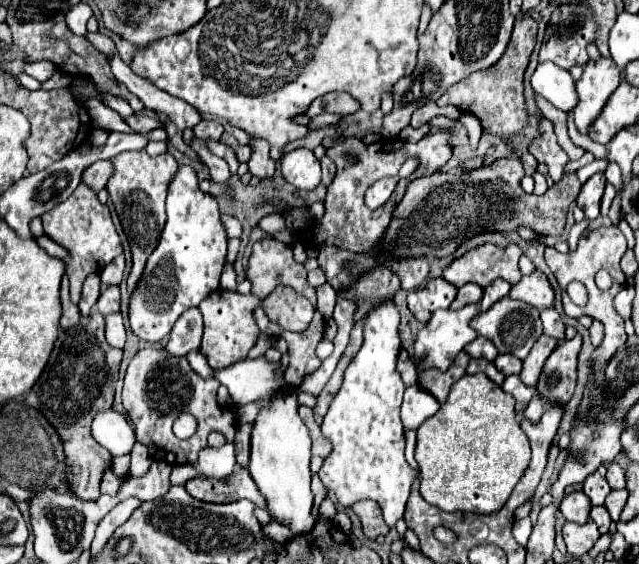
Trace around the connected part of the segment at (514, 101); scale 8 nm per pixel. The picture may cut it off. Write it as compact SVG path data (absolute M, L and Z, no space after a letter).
M522 17L516 19L514 31L510 37L510 43L506 47L506 53L496 61L490 69L482 69L478 73L472 73L470 77L458 81L446 93L436 101L440 107L444 105L454 105L462 113L474 115L482 129L500 137L510 137L516 131L520 131L526 125L526 105L524 105L524 95L522 95L522 75L528 65L530 53L536 45L536 21L532 17Z

